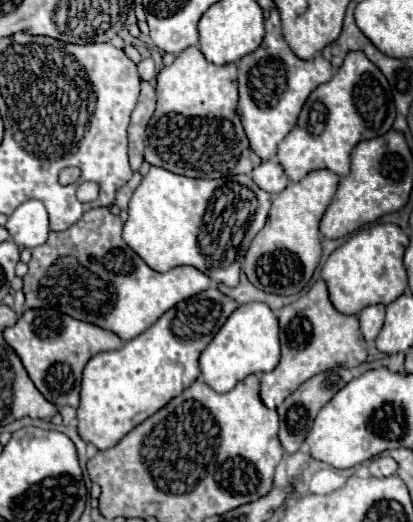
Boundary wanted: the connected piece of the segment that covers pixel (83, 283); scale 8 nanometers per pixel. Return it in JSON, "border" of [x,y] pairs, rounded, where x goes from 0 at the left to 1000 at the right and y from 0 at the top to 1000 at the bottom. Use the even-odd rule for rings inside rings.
{"border":[[[228,398],[199,410],[199,418],[155,444],[121,444],[116,460],[102,471],[77,479],[77,498],[68,502],[68,525],[58,529],[58,563],[63,590],[131,590],[174,609],[232,621],[242,628],[271,632],[300,655],[329,648],[358,632],[402,594],[431,579],[499,556],[513,548],[513,536],[475,517],[470,510],[426,510],[397,525],[368,517],[300,460],[295,460],[295,425],[262,398]]]}

